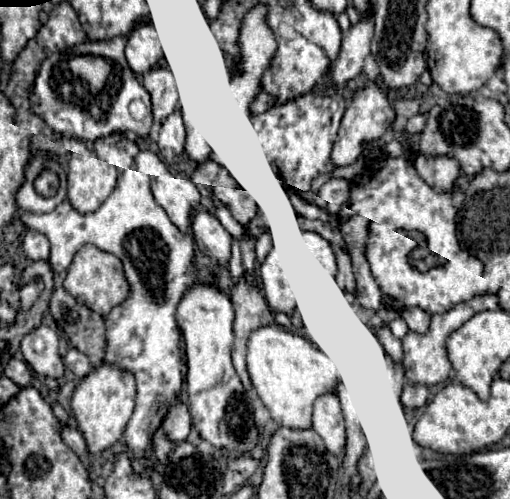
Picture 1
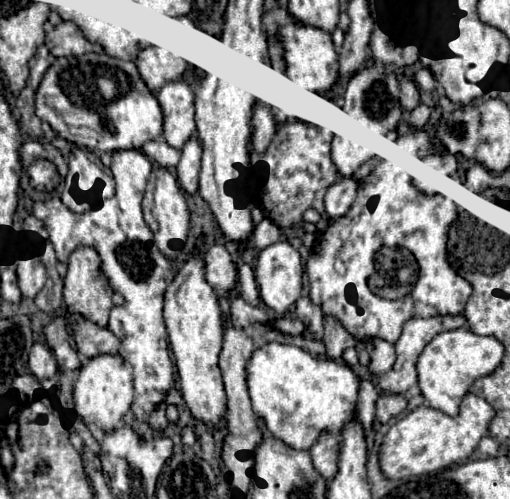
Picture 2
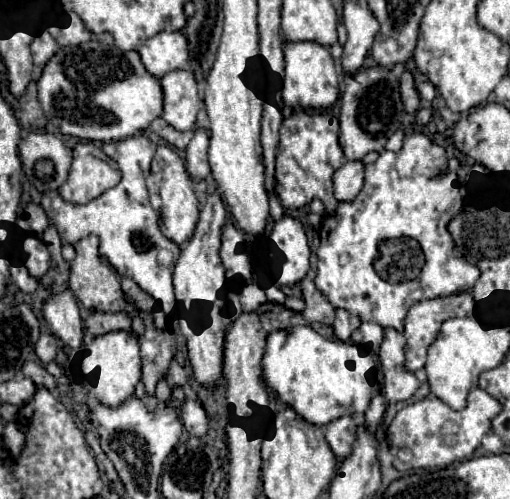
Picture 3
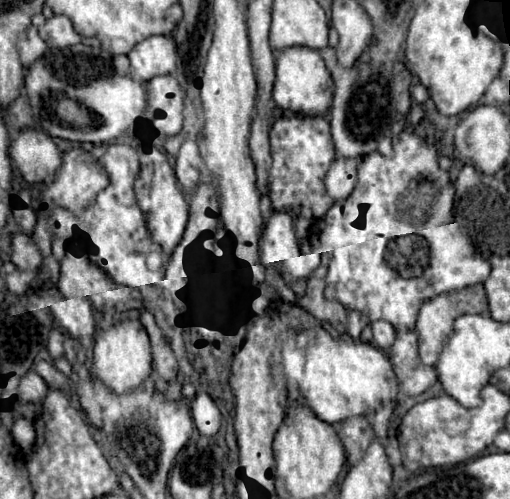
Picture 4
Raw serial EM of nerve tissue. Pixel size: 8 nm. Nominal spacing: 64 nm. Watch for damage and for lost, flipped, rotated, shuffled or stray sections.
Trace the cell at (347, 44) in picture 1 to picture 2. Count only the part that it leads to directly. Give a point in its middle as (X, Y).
(355, 50)

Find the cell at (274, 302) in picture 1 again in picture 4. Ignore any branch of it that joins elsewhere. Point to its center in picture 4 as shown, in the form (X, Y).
(280, 246)

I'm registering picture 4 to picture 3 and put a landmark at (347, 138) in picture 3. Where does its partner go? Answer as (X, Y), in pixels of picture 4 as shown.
(337, 141)

